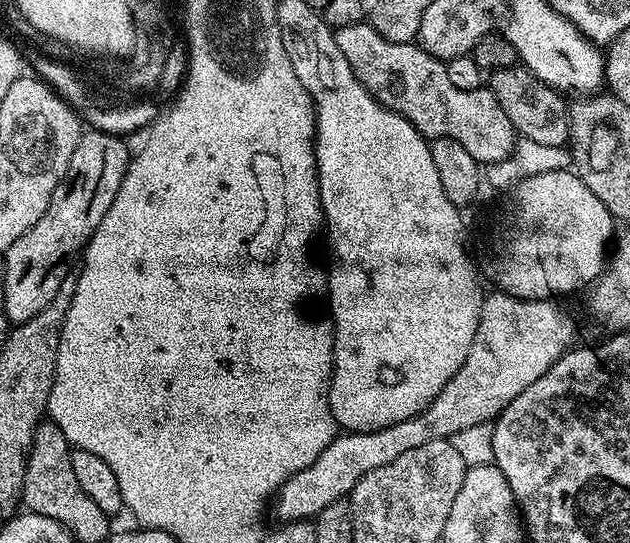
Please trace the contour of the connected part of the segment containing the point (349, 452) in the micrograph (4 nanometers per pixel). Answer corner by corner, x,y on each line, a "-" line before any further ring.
501,291
487,292
482,298
482,310
480,311
480,323
476,323
476,336
472,339
472,347
468,347
468,359
464,359
464,363
460,367
460,371
456,371
456,375
452,375
452,379
448,379
448,383
444,387
444,391
440,391
440,395
436,395
436,399
430,406
425,409
419,416
408,419
404,423
396,423
387,429
380,431
368,431
367,433
348,433
343,432
341,435
335,436
332,443
328,443
328,447
324,447
324,451
320,451
320,455
316,455
316,463
312,463
308,467
304,467
304,471
296,471
296,475
292,475
278,488
276,496
272,501
272,509
278,512
278,521
285,523
287,521
304,521
307,519
317,518
319,513
324,511
324,507
328,507
332,503
349,498
350,493
356,487
356,483
364,475
368,475
368,471
376,471
376,467
384,467
384,463
392,463
392,459
397,459
399,455
404,455
404,451
412,451
412,447
420,447
426,441
444,441
453,438
454,434
464,431
468,427
476,427
493,422
498,414
504,411
504,407
508,407
508,403
512,403
512,399
516,399
516,395
520,395
520,391
525,391
530,384
536,383
536,379
540,379
540,375
544,375
544,371
548,371
548,367
552,363
556,363
562,358
563,353
571,348
570,340
574,337
574,329
570,326
570,321
566,318
566,313
560,306
554,305
553,300
549,301
525,301
519,297
513,297

